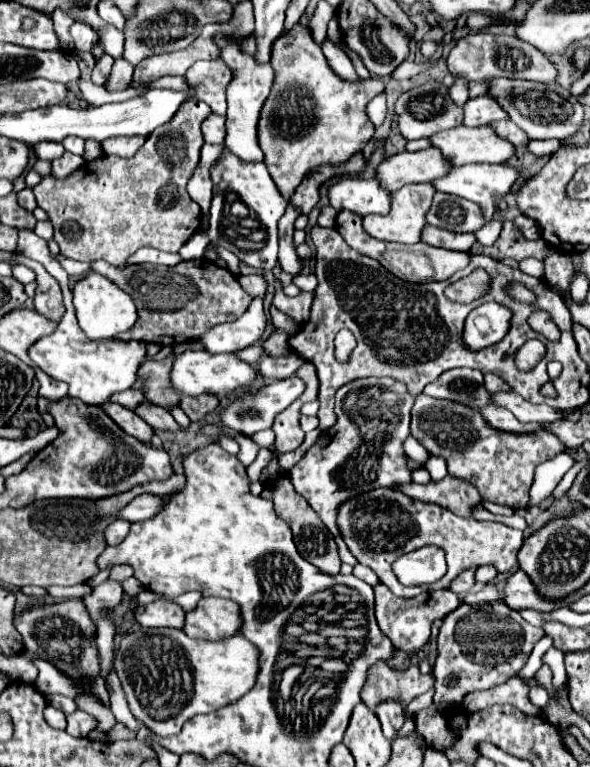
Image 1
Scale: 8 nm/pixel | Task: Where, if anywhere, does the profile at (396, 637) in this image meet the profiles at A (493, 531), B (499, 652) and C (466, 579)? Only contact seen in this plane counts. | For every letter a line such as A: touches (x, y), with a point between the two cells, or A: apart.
A: touches (410, 597)
B: touches (451, 611)
C: touches (455, 593)

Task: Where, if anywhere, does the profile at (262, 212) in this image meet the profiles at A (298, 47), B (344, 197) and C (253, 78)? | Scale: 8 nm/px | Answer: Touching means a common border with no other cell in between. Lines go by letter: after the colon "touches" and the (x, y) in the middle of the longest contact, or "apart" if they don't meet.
A: touches (274, 181)
B: apart
C: touches (239, 157)

